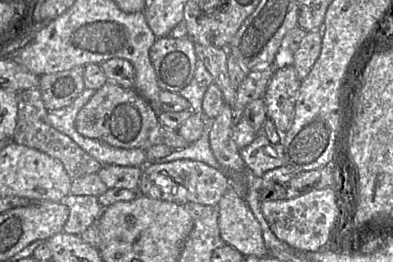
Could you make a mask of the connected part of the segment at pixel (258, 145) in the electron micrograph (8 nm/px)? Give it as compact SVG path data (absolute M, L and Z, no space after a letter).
M258 133L251 144L239 150L239 154L256 177L285 165L283 145L271 143L263 133Z

